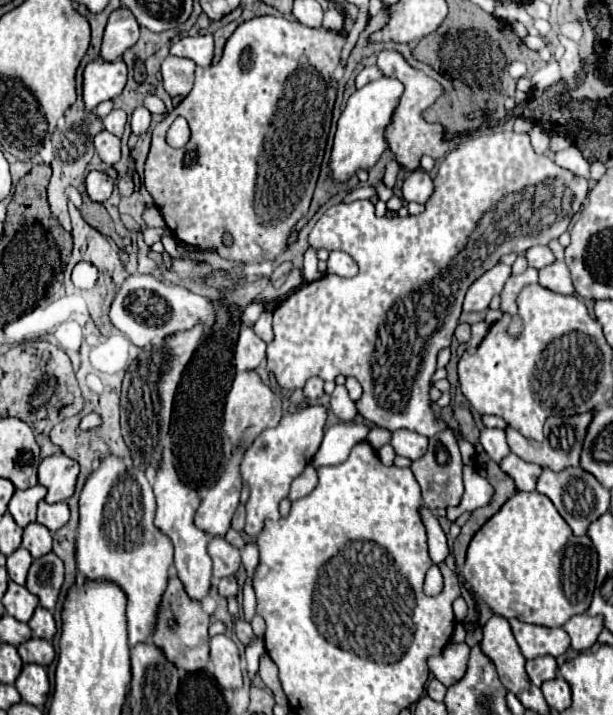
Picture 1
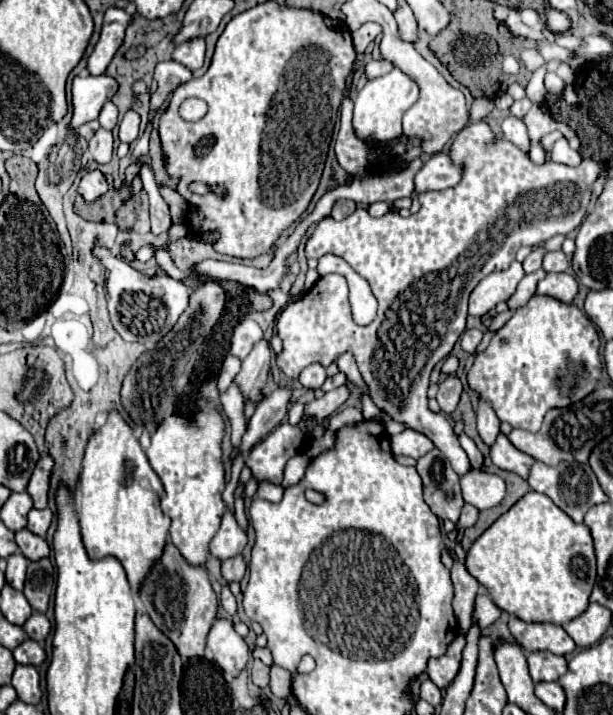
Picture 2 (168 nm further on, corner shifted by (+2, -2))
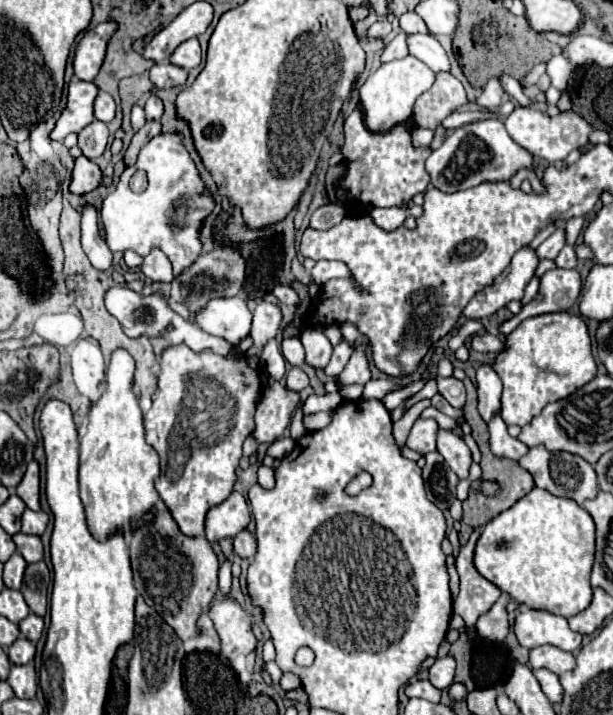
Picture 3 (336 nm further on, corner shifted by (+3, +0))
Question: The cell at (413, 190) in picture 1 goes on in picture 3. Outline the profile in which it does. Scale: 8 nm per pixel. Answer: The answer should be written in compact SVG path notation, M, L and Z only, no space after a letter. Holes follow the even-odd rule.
M500 117L462 125L460 129L450 133L446 141L442 143L442 147L432 151L432 155L426 159L426 171L430 173L432 185L444 193L470 189L480 183L508 181L520 169L534 171L534 157L524 147L514 143L514 139L504 129L504 123ZM448 165L450 165L450 179L446 173Z

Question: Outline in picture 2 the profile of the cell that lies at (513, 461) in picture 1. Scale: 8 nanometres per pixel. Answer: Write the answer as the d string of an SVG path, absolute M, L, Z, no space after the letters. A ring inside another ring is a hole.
M501 433L495 441L495 445L491 447L491 459L493 463L499 467L499 469L505 469L505 471L511 471L511 473L517 473L519 477L527 479L529 477L529 471L531 471L531 465L535 463L533 457L521 453L519 449L515 449L511 445L511 441Z

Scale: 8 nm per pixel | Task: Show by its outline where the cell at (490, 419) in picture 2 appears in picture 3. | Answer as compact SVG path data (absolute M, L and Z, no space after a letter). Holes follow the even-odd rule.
M484 363L476 373L476 387L478 387L478 411L484 421L490 421L494 413L500 409L500 395L502 395L502 381L498 373L492 369L490 363Z

